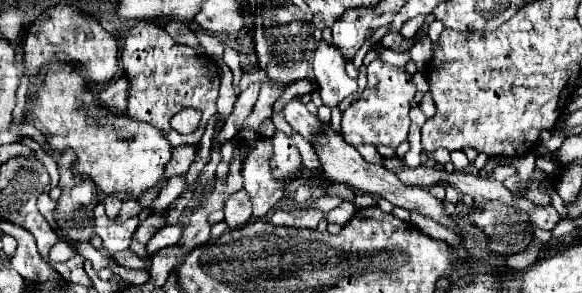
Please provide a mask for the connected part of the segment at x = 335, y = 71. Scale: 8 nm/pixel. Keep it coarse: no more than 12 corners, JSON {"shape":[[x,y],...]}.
{"shape":[[320,40],[312,66],[318,92],[334,108],[356,92],[338,48]]}

